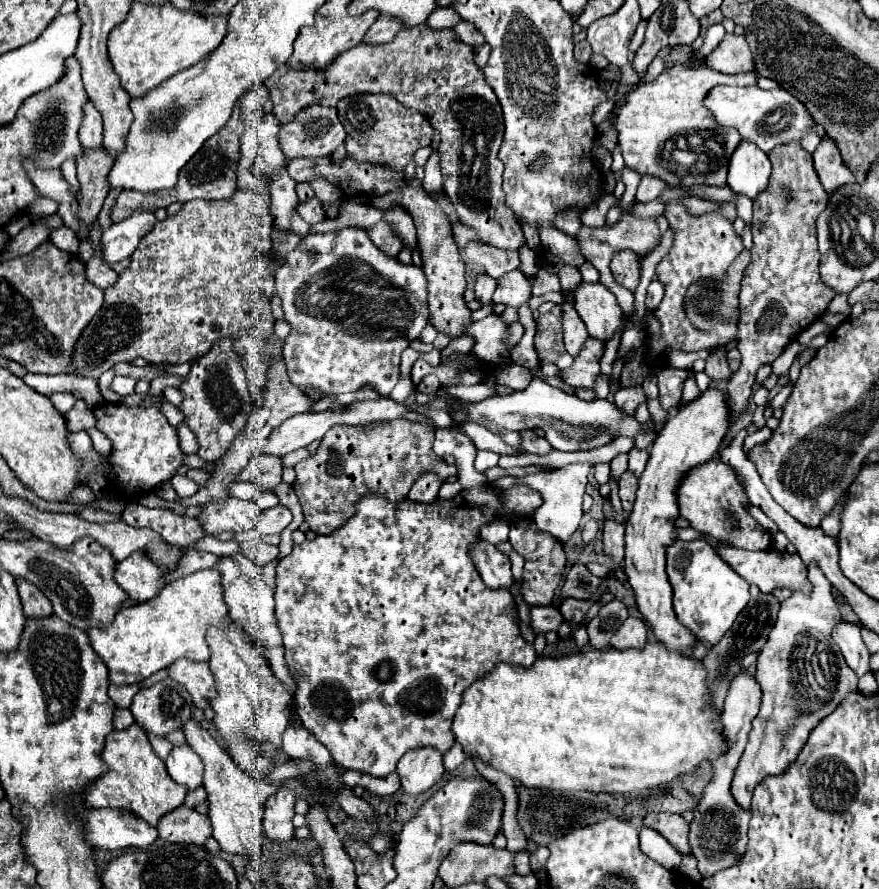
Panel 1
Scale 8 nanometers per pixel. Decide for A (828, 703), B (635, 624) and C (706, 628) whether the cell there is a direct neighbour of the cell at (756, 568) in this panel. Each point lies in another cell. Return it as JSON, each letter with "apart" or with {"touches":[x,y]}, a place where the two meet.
{"A":{"touches":[806,581]},"B":"apart","C":{"touches":[729,565]}}

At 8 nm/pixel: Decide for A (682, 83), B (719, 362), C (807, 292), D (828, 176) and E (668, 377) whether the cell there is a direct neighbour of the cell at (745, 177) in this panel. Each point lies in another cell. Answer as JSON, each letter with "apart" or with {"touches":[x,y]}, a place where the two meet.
{"A":{"touches":[728,162]},"B":"apart","C":{"touches":[768,178]},"D":"apart","E":"apart"}

